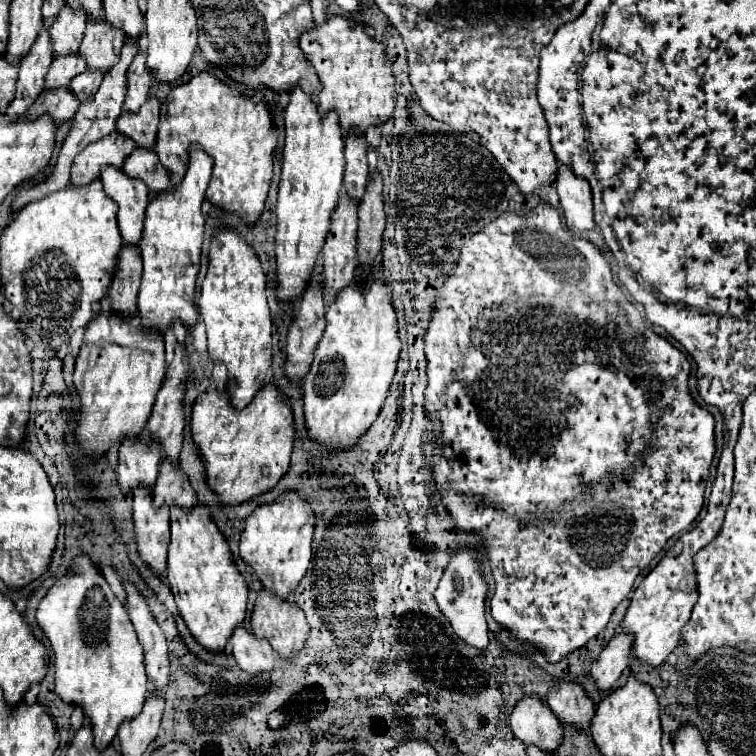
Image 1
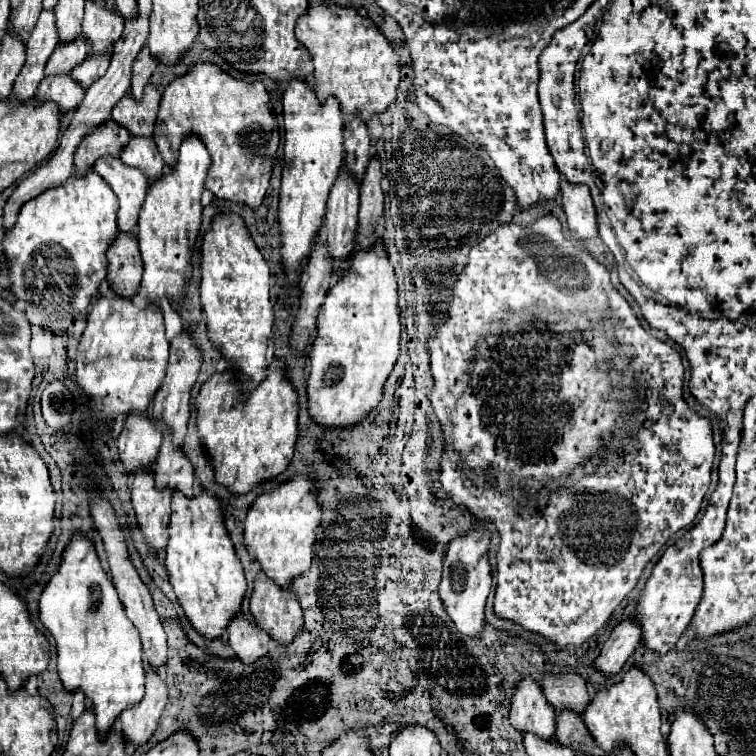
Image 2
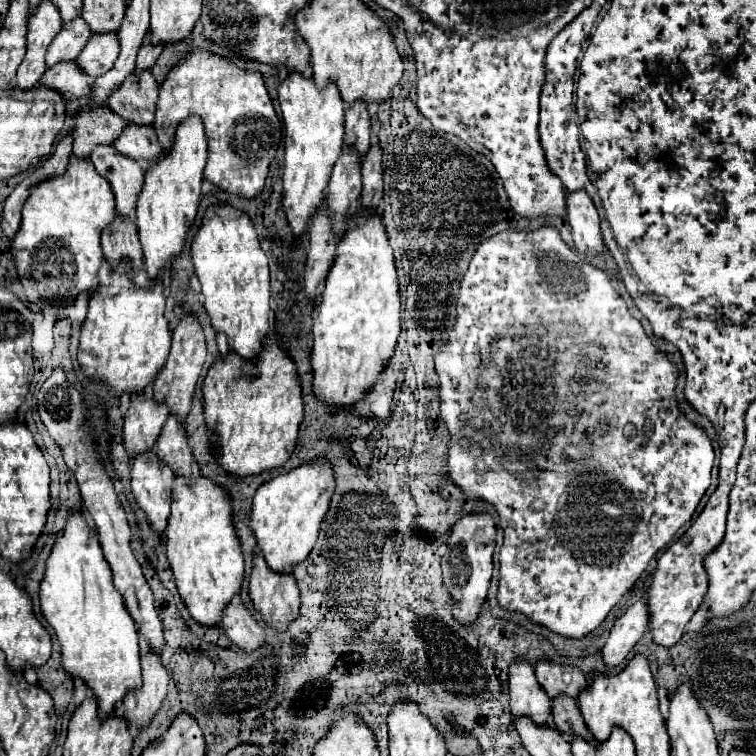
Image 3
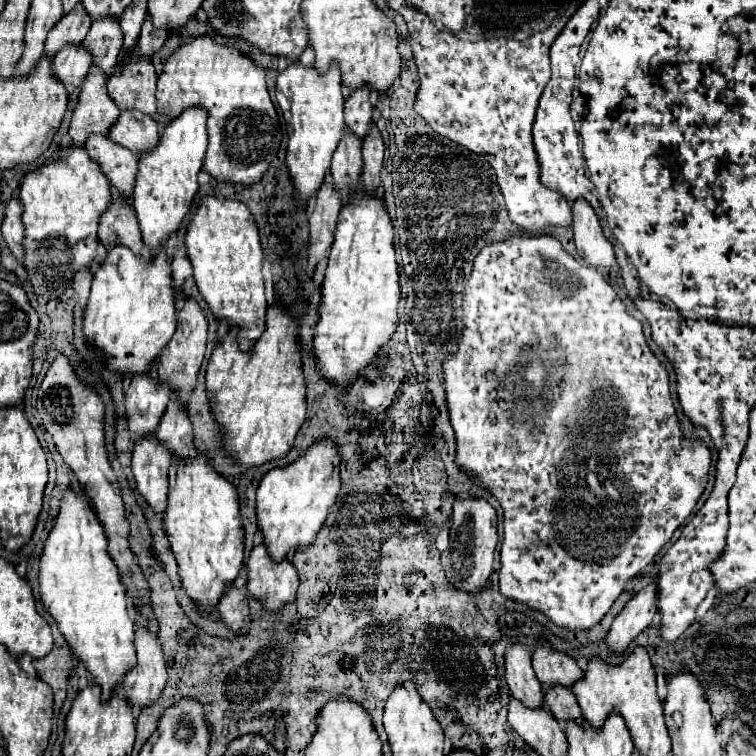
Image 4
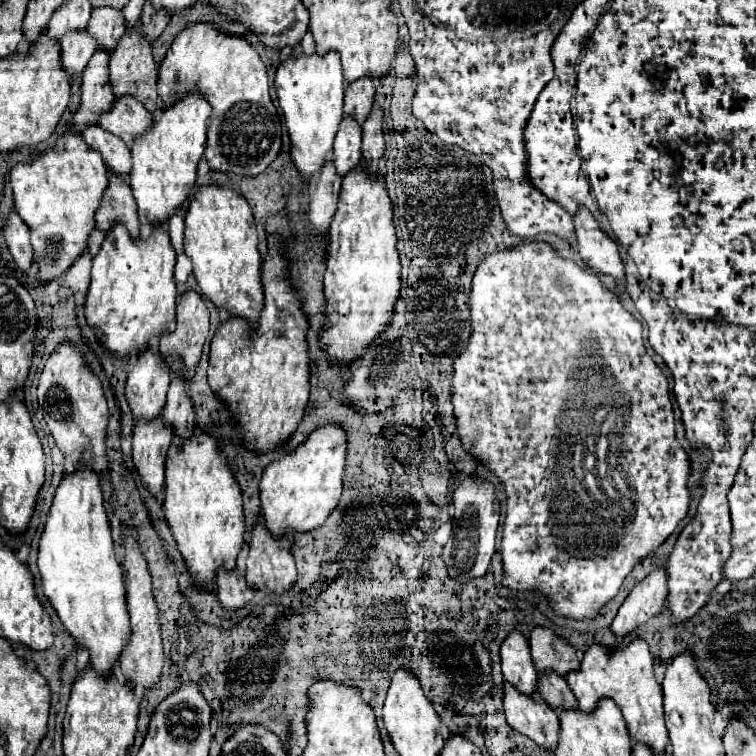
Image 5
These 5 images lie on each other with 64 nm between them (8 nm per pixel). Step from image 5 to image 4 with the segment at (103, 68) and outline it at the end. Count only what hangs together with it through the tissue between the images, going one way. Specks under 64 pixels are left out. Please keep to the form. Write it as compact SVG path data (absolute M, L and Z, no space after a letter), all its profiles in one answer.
M92 66L90 74L86 74L86 82L82 82L80 102L72 114L68 132L72 142L76 146L84 146L90 132L108 134L108 128L116 122L118 114L118 106L114 106L114 102L110 102L110 94L106 94L106 74Z

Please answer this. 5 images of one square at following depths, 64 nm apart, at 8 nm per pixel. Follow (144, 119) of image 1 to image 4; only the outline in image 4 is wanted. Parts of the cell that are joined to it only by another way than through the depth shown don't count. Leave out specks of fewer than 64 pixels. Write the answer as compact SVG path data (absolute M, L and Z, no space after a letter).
M138 48L130 50L126 70L108 76L108 94L120 110L136 108L148 116L156 112L156 70L148 56L140 56Z

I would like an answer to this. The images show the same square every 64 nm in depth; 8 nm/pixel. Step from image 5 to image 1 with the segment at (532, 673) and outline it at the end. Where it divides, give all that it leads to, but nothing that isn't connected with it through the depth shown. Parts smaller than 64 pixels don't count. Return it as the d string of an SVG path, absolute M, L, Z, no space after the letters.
M522 698L510 714L510 728L526 746L536 744L554 752L562 742L562 724L542 698Z

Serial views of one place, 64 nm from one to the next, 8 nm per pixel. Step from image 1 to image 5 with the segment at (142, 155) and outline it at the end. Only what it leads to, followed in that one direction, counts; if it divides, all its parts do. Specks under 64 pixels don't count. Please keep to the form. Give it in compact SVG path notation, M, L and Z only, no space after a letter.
M116 98L114 106L98 116L98 124L128 144L152 124L152 114L134 98Z

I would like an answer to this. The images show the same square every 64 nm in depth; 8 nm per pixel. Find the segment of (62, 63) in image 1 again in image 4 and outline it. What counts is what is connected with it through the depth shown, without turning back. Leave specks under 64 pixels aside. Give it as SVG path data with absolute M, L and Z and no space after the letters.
M80 2L70 14L64 14L56 22L54 30L50 30L46 40L46 54L54 56L62 46L82 42L90 30L90 24L92 18L86 14L86 10L82 10L82 2Z

